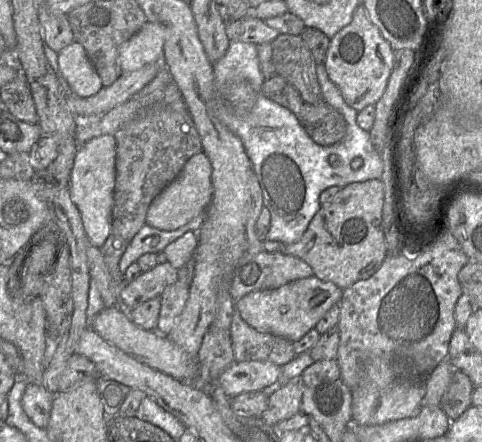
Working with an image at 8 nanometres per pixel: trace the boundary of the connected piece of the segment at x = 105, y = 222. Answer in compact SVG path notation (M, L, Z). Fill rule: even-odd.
M113 135L91 139L78 147L70 175L69 193L77 207L91 245L100 248L111 232L116 176L116 140Z

